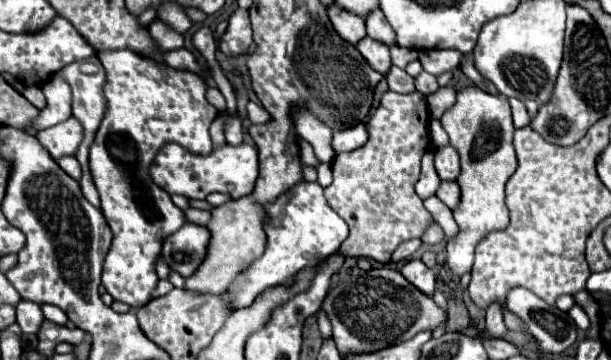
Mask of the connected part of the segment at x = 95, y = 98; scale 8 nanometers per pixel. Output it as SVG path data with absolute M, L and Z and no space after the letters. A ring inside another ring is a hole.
M90 56L90 58L76 60L76 62L68 64L68 66L62 68L58 74L62 74L62 76L70 82L70 86L72 86L72 96L74 96L74 100L72 100L72 116L74 116L74 118L82 124L82 128L84 128L84 138L82 138L82 142L80 142L76 154L74 154L76 160L80 162L80 166L82 166L80 188L82 188L84 198L86 198L92 206L100 208L100 198L98 198L98 194L96 194L96 188L94 188L94 182L92 182L92 176L90 176L90 170L88 170L88 150L90 150L90 144L94 142L96 130L98 130L98 126L100 126L100 122L102 122L102 116L104 116L104 110L106 110L104 94L102 94L104 68L102 68L102 64L100 64L100 60L98 60L96 56ZM86 64L92 66L92 68L86 68Z

